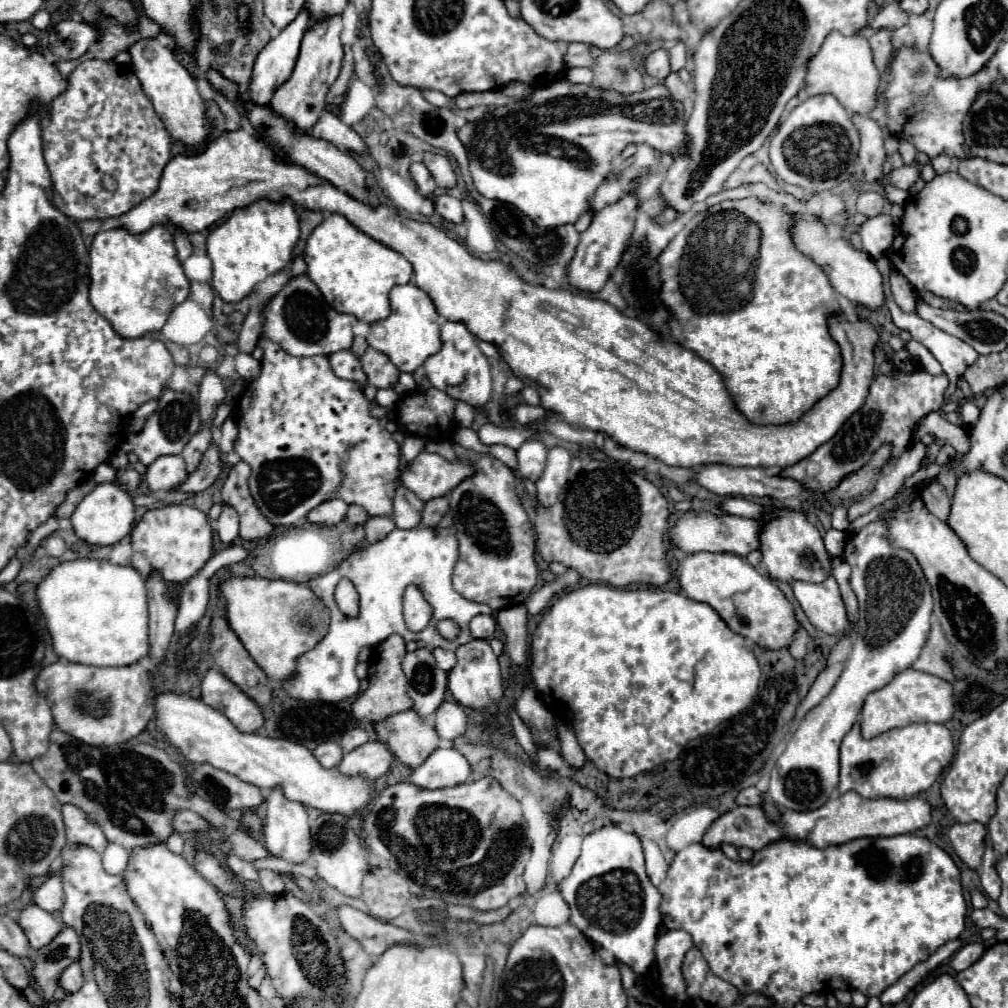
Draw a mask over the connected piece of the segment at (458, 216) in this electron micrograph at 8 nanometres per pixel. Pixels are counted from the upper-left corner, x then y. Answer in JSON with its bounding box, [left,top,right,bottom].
[434,195,464,223]

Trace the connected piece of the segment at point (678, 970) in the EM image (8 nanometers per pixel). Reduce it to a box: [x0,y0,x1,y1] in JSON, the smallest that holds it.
[656,931,694,1003]

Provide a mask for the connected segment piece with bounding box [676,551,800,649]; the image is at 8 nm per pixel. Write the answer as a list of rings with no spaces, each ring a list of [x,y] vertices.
[[[694,553],[678,565],[676,575],[686,597],[714,607],[728,627],[742,637],[756,641],[766,649],[782,649],[792,643],[792,635],[800,625],[792,605],[784,593],[744,557],[734,553]]]

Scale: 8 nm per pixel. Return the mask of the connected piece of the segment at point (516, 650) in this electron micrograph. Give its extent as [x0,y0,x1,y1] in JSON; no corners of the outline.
[496,605,528,665]

